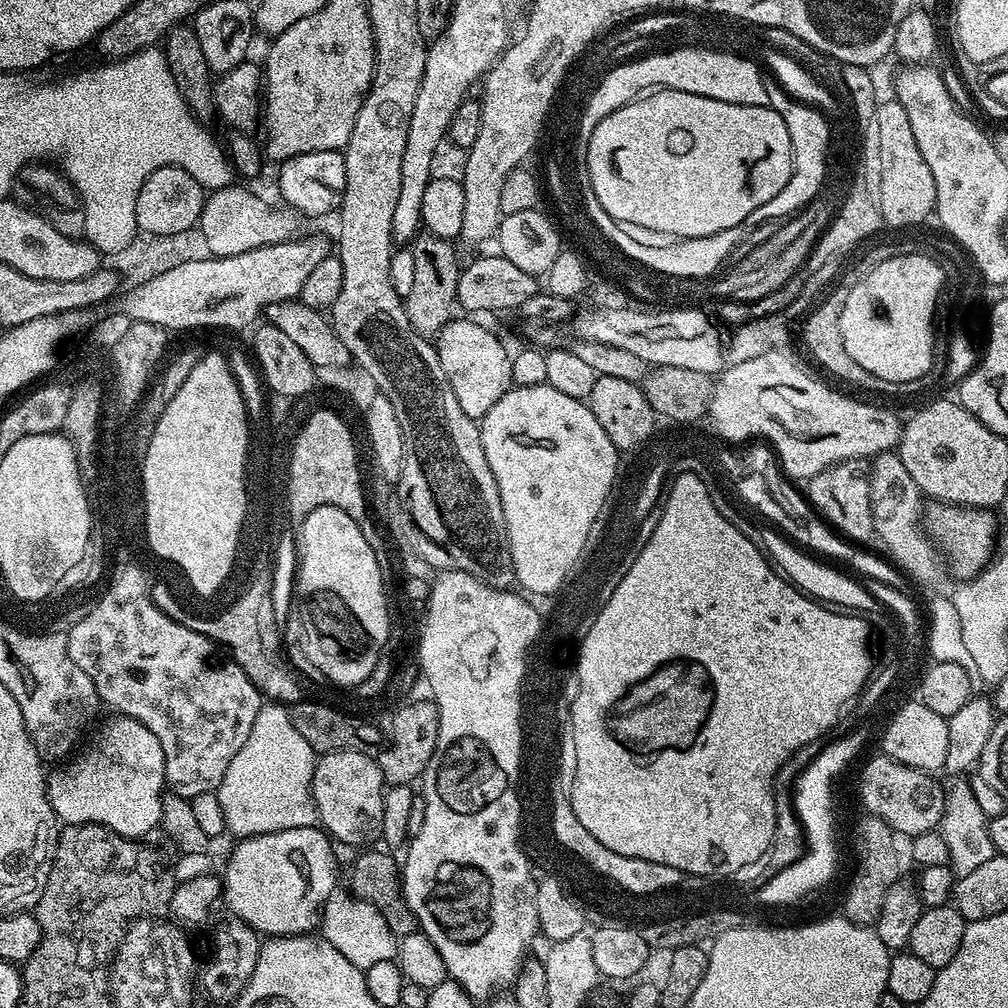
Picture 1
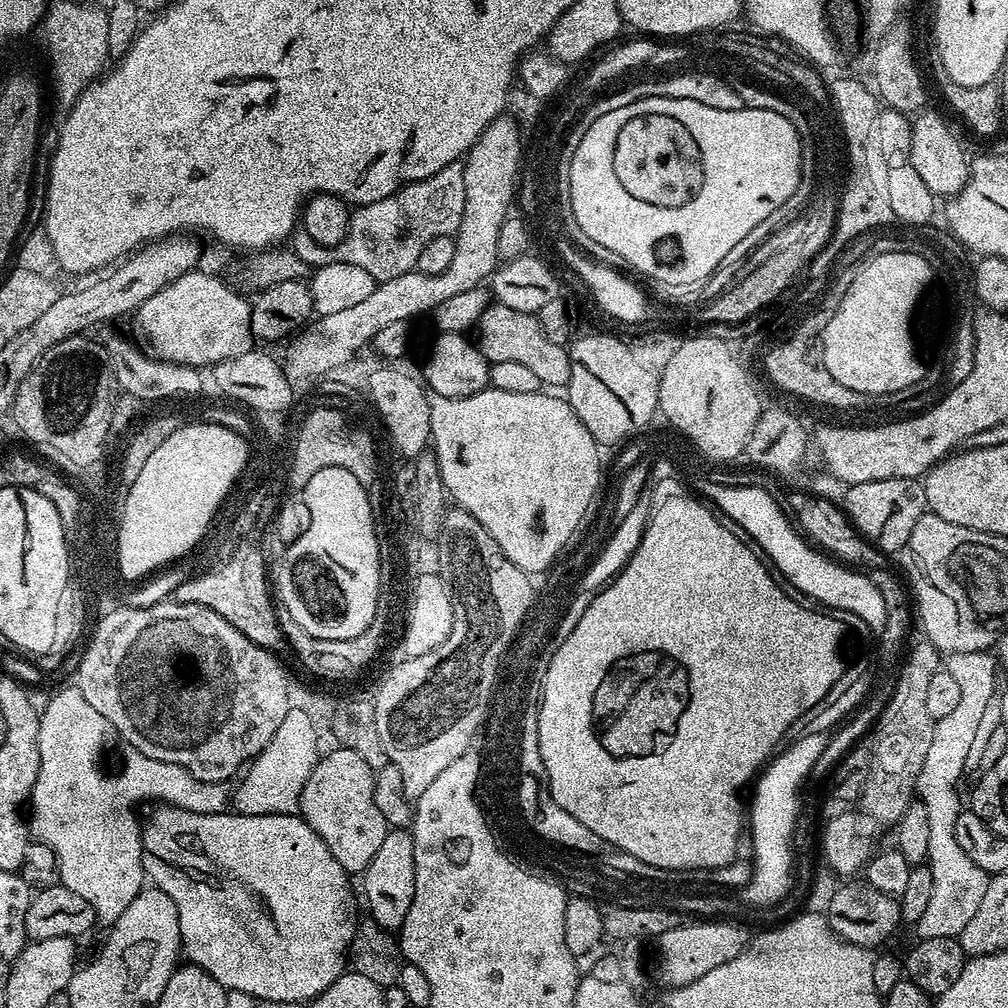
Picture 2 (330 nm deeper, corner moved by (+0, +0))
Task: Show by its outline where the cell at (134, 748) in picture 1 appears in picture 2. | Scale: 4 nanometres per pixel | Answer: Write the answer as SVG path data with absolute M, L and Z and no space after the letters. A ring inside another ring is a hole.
M187 806L156 808L143 825L144 874L155 887L160 888L178 906L178 926L180 927L180 946L183 955L193 964L204 968L229 993L241 992L256 1000L265 1000L269 1005L274 1002L290 1002L293 1006L303 1005L315 1000L322 990L329 988L346 970L349 948L358 927L356 904L352 901L350 873L341 866L338 858L330 854L326 842L299 815L294 816L241 816L235 811L222 813L194 813Z

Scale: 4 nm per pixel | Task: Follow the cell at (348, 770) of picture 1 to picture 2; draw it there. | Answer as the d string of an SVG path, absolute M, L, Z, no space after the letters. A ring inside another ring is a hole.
M333 747L328 751L317 760L316 769L302 790L299 815L323 838L330 854L338 858L348 873L360 874L370 866L370 858L374 858L378 846L382 846L382 838L386 838L390 829L382 814L378 814L378 806L374 806L374 769L353 748Z

